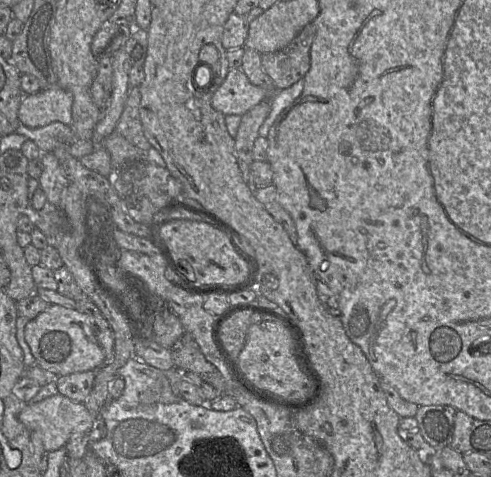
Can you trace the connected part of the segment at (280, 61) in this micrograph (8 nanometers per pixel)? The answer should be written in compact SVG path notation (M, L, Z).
M313 23L306 25L282 50L261 54L261 65L272 79L275 90L297 83L310 68L310 48L315 38Z

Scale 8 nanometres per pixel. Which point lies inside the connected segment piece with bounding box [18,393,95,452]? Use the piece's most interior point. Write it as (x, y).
(57, 419)

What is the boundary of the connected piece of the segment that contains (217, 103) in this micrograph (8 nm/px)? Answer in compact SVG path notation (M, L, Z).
M230 68L211 97L211 106L223 115L243 116L251 108L268 100L271 93L253 85L240 68Z

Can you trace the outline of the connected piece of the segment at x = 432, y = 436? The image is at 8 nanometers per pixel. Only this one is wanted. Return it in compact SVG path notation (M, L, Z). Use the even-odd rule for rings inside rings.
M450 405L419 406L415 419L427 442L428 450L436 451L450 446L456 409Z

